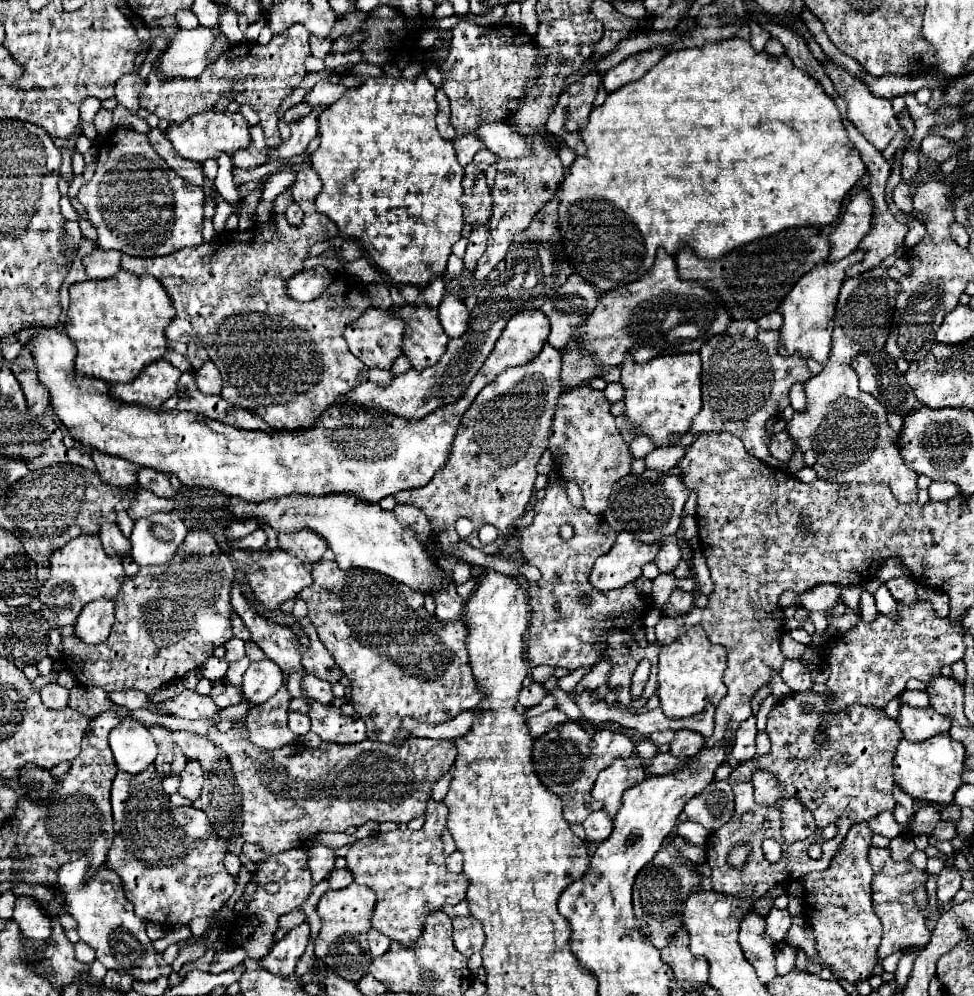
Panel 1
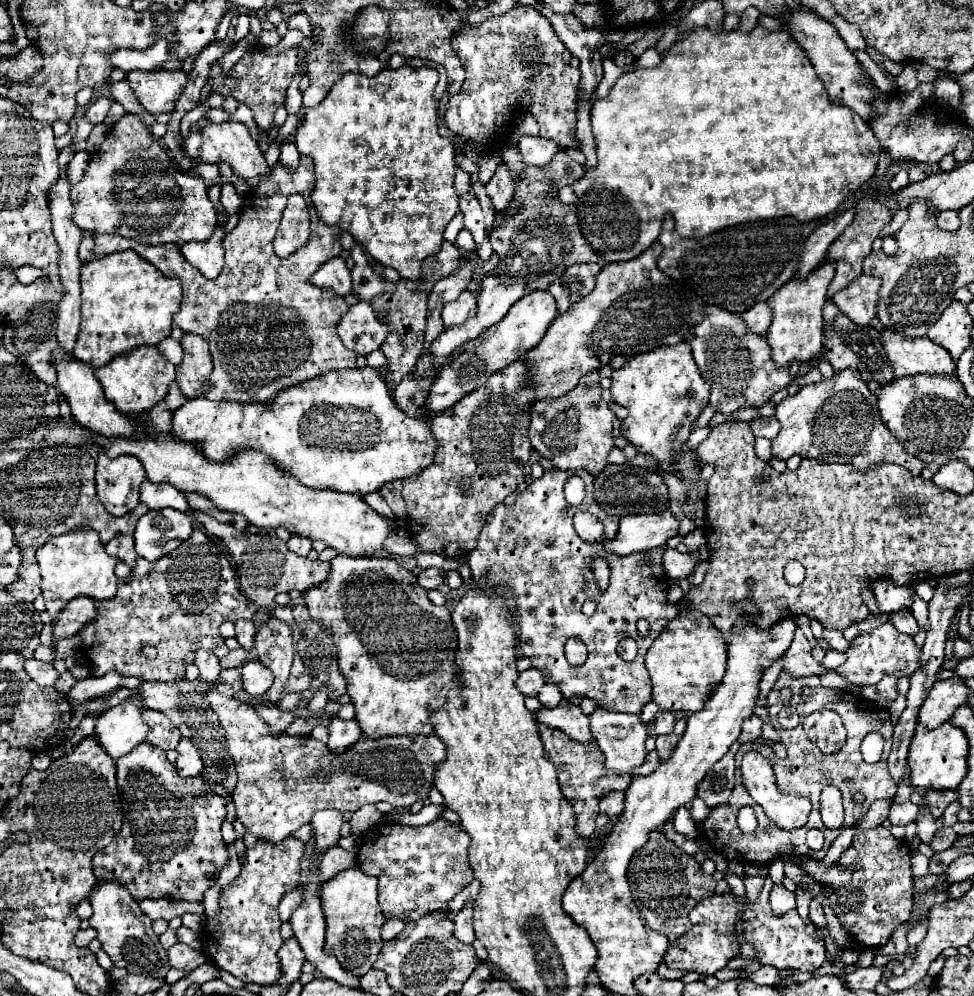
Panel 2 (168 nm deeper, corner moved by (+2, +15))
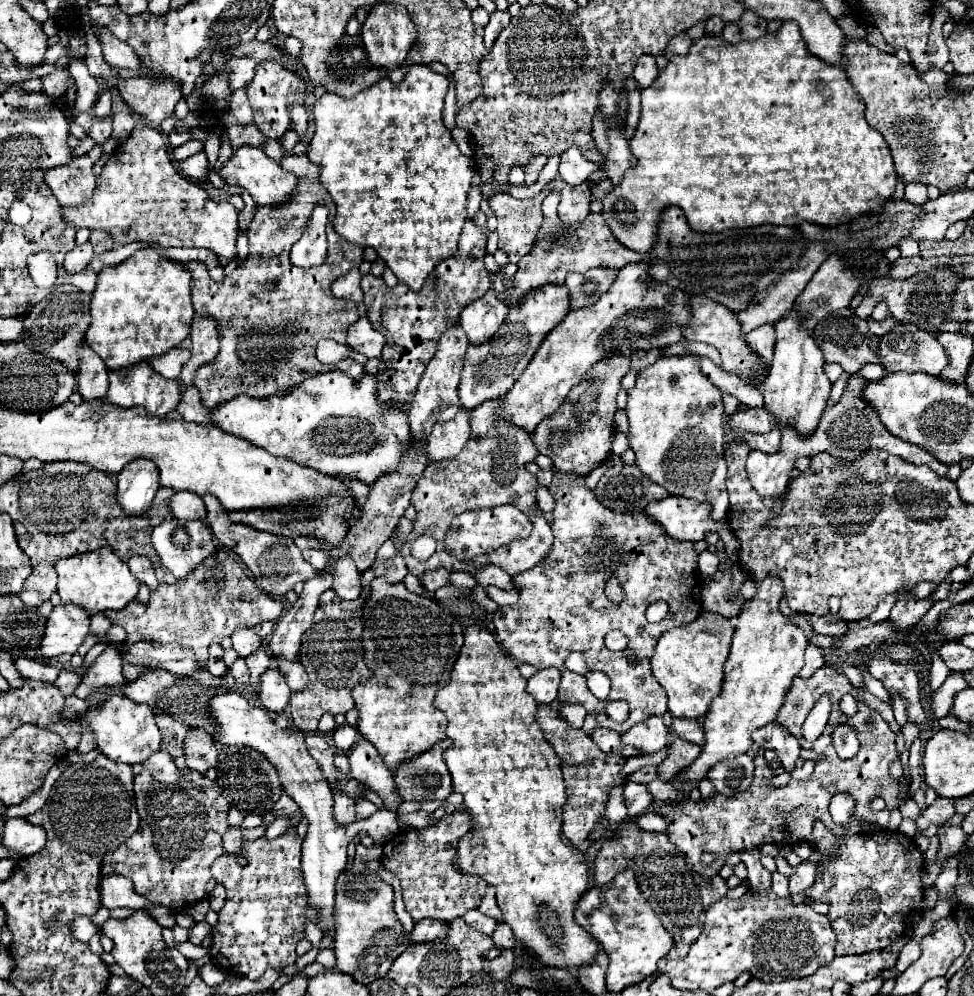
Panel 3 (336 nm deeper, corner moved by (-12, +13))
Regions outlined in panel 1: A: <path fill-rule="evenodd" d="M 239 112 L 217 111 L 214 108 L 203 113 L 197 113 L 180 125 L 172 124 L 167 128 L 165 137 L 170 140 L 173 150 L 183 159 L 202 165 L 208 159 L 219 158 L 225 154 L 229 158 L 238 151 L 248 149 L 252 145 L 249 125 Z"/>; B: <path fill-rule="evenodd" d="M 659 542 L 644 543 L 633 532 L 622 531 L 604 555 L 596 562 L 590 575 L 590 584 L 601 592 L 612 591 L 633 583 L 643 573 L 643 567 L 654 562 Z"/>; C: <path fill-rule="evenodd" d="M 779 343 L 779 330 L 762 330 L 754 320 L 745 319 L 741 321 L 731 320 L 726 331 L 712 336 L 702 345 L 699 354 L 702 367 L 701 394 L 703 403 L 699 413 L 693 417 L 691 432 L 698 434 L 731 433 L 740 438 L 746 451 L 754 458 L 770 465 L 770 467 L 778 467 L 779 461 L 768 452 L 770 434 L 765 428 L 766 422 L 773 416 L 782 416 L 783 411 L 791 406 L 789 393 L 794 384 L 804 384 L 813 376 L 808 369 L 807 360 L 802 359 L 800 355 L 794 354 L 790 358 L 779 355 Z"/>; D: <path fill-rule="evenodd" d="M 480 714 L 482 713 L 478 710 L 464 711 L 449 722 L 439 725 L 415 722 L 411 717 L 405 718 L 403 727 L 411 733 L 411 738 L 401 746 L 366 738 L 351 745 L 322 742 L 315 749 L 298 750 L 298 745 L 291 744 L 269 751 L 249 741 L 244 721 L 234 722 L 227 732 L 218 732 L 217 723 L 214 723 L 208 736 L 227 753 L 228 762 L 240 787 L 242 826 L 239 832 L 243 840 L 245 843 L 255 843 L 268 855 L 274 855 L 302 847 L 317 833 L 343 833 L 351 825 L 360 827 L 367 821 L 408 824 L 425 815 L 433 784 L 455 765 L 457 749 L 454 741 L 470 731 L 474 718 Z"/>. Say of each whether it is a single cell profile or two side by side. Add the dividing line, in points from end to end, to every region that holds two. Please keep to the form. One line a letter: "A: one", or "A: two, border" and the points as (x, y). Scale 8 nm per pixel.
A: one
B: one
C: one
D: two, border (411, 737), (450, 739), (453, 741)

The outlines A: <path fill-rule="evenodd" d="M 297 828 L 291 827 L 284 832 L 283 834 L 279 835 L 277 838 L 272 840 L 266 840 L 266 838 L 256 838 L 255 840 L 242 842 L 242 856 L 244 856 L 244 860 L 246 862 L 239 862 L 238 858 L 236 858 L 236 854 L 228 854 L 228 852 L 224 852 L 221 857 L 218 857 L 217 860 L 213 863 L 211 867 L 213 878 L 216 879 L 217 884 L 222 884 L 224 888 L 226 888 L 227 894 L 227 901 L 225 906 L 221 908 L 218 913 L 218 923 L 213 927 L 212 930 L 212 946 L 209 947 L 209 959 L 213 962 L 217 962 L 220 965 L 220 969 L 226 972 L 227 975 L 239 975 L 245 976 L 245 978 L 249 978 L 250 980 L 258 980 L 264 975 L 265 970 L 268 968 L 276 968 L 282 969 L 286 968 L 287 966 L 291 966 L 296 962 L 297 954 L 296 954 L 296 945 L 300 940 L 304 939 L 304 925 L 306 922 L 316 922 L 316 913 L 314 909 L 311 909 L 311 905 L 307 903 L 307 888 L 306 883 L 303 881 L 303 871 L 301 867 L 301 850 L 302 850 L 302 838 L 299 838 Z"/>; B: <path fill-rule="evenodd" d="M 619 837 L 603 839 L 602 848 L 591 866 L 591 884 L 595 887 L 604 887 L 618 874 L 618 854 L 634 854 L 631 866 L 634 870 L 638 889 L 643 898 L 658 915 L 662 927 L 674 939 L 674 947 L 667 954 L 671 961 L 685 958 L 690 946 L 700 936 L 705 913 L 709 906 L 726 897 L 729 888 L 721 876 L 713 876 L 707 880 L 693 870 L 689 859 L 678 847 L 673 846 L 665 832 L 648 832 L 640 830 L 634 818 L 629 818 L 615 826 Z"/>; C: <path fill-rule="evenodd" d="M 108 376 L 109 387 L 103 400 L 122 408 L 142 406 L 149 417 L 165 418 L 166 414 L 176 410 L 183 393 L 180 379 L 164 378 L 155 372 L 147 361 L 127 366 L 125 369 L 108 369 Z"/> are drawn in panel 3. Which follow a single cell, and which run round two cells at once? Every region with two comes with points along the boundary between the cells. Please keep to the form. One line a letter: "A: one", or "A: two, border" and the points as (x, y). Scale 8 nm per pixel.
A: one
B: one
C: one

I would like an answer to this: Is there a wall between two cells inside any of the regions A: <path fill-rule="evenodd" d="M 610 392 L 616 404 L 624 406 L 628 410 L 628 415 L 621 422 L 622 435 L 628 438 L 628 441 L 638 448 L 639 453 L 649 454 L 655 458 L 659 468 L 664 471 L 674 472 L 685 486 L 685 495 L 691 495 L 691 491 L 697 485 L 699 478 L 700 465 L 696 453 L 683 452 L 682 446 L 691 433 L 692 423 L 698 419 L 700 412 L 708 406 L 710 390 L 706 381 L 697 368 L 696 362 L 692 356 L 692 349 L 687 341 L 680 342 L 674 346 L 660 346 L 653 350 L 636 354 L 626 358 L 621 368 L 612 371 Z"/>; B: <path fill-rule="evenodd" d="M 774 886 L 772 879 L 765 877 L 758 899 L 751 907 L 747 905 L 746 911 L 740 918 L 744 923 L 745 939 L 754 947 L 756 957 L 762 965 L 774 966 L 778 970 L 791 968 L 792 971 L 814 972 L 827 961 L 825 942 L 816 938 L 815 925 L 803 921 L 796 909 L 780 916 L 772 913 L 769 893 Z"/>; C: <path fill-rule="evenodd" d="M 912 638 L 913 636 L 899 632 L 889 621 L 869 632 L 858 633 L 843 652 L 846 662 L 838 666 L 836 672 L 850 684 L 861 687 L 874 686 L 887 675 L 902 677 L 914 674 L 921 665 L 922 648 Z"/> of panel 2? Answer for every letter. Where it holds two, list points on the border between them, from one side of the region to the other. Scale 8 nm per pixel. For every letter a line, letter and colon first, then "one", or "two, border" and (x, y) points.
A: one
B: one
C: one

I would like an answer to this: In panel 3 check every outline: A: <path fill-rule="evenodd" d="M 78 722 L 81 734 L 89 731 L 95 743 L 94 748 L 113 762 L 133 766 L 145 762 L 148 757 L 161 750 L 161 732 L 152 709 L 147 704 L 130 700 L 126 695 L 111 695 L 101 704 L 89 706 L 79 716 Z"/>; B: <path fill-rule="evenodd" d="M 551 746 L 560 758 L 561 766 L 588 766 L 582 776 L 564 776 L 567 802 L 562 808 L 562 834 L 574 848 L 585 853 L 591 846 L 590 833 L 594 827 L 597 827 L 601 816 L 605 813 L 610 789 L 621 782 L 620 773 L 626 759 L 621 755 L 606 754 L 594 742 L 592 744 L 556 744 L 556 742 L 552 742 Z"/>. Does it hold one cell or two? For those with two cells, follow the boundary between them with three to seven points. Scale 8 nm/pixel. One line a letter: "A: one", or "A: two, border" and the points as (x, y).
A: one
B: one

